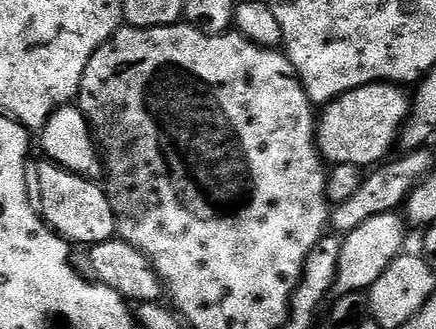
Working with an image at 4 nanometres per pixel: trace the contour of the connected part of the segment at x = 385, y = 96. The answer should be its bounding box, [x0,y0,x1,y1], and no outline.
[316,83,411,169]

